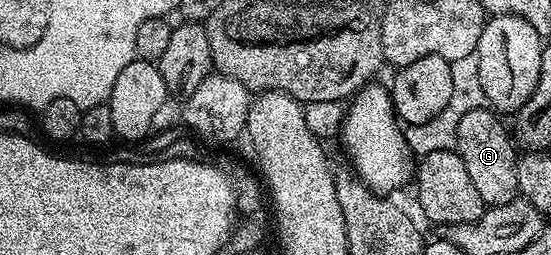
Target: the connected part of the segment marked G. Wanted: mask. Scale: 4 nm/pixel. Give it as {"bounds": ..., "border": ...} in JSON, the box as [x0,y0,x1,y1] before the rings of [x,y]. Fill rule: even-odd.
{"bounds":[456,107,520,207],"border":[[[484,107],[468,111],[461,116],[457,125],[456,145],[459,157],[469,171],[469,179],[473,179],[473,187],[477,187],[477,195],[481,195],[484,206],[490,207],[509,203],[520,196],[517,183],[517,150],[512,134],[499,122],[500,114]]]}

